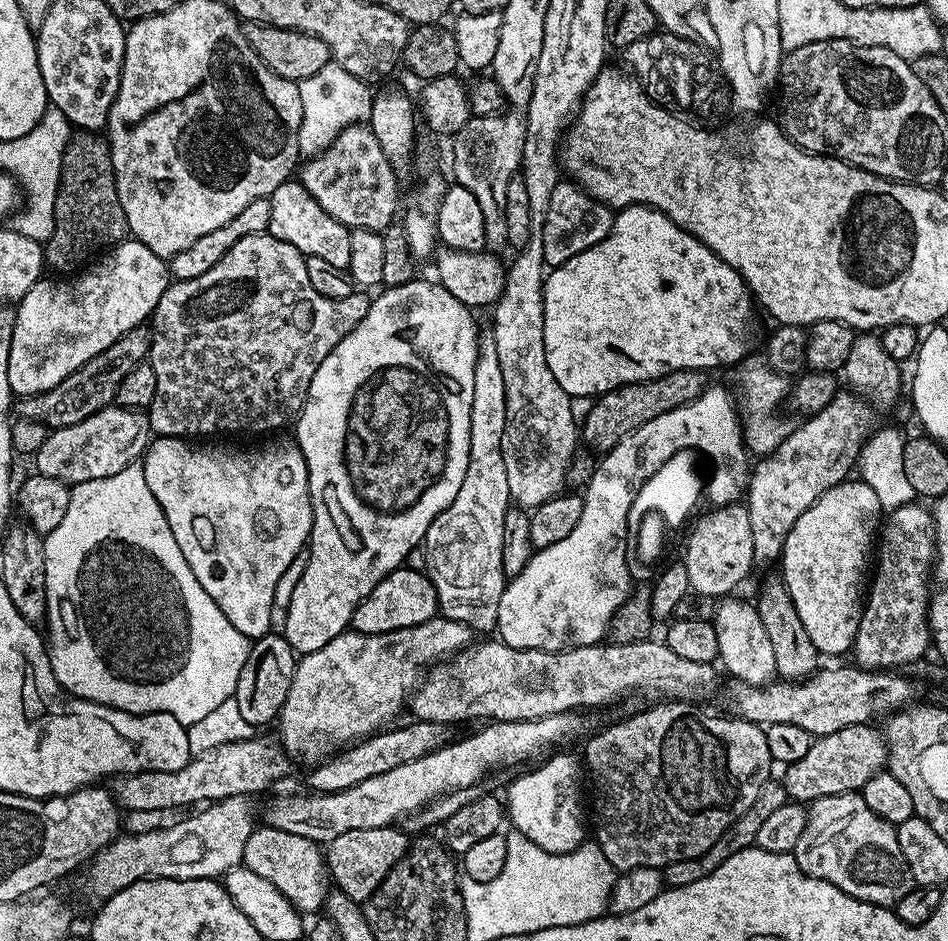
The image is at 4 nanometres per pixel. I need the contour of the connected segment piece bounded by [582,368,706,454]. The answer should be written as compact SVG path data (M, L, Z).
M683 368L682 370L668 372L665 376L659 376L653 380L639 380L633 384L624 384L620 388L615 388L605 392L602 396L595 397L592 409L589 410L588 416L582 423L583 443L585 440L590 447L597 448L597 453L603 454L608 452L623 436L628 436L634 430L638 430L638 426L650 422L650 418L658 418L658 414L666 414L678 406L697 400L704 393L706 387L704 376L705 373L699 368Z

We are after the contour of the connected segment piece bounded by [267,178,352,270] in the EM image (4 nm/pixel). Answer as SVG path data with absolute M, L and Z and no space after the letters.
M290 178L278 186L270 197L269 236L282 242L290 242L305 258L323 258L330 266L347 270L352 261L352 233L338 218L334 218L322 208L317 200L300 184L299 179Z

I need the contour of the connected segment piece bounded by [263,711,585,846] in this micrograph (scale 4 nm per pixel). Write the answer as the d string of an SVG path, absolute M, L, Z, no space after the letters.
M579 711L550 714L540 720L501 720L488 722L481 732L468 736L465 740L449 742L444 747L426 754L422 758L414 758L414 762L405 762L403 766L394 766L394 770L386 770L386 774L378 774L378 778L366 778L366 782L358 782L358 786L350 786L350 790L341 792L325 792L323 794L307 794L308 796L284 796L276 800L264 812L263 823L270 828L286 830L286 834L302 834L302 838L310 838L324 846L328 841L338 838L338 834L346 834L346 830L370 830L386 828L403 821L405 816L412 815L419 808L425 808L431 800L439 796L447 796L454 790L477 787L487 772L500 768L503 764L520 764L531 756L539 754L543 748L552 748L562 744L574 736L583 737L584 720Z

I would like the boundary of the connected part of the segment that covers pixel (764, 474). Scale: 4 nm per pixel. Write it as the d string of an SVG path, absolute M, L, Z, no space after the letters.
M848 390L837 391L830 406L809 415L804 428L796 426L775 452L755 461L746 489L750 534L754 537L754 561L779 561L786 534L790 534L794 522L798 522L826 490L849 479L851 472L848 471L851 468L853 471L859 461L860 450L873 427L872 415L873 409L859 395Z

